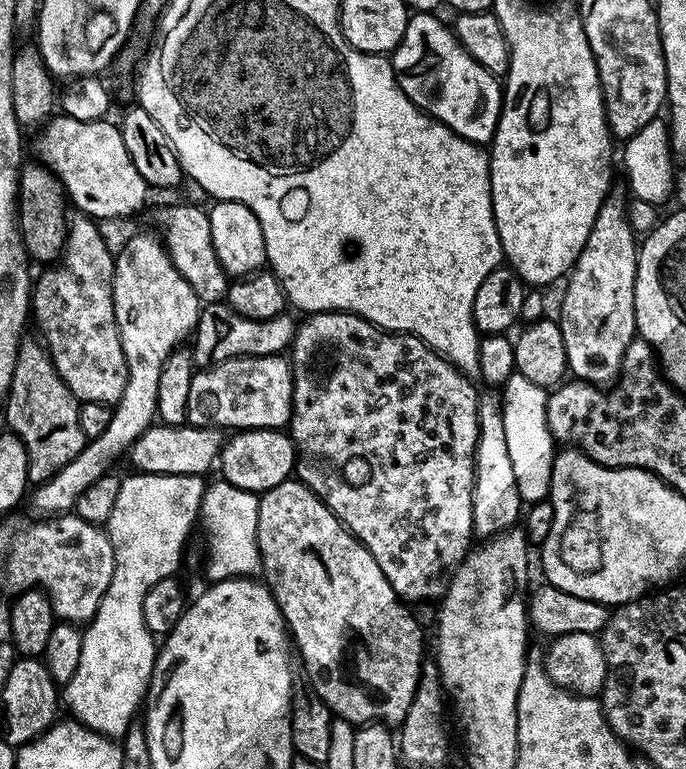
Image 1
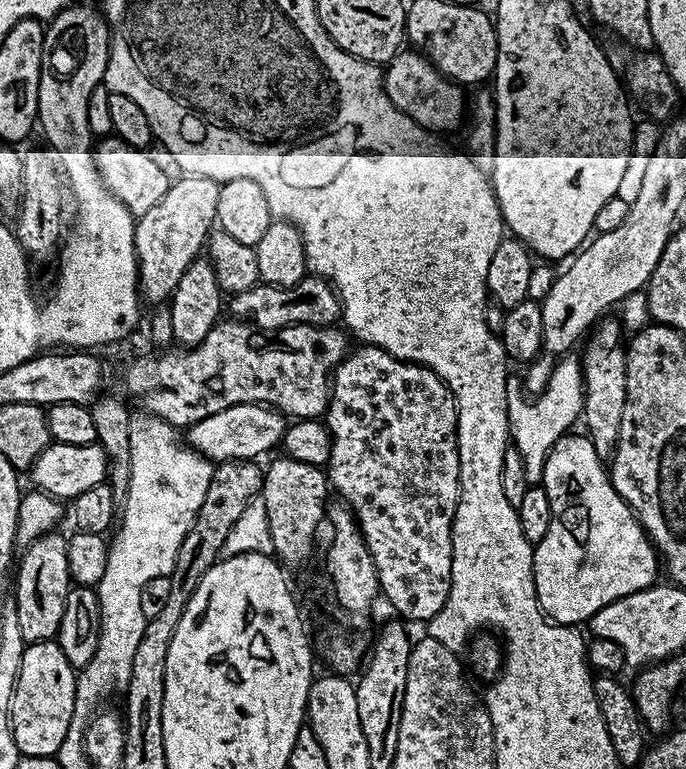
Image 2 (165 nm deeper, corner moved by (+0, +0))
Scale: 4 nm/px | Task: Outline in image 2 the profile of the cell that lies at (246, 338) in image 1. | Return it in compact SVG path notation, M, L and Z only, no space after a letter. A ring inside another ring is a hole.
M315 274L305 275L302 282L298 282L289 288L279 288L269 284L257 283L250 290L242 290L235 293L227 301L228 308L233 317L243 320L261 330L275 330L289 328L295 324L309 324L319 328L327 328L335 325L341 319L340 297L336 295L336 289L322 276Z

